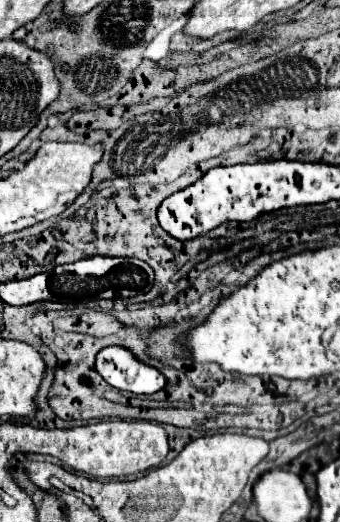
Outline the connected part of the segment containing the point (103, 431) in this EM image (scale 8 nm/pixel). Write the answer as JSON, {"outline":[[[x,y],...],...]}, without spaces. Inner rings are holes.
{"outline":[[[100,421],[70,429],[36,429],[36,453],[58,457],[68,467],[96,479],[126,477],[160,465],[168,455],[168,435],[150,421]]]}

